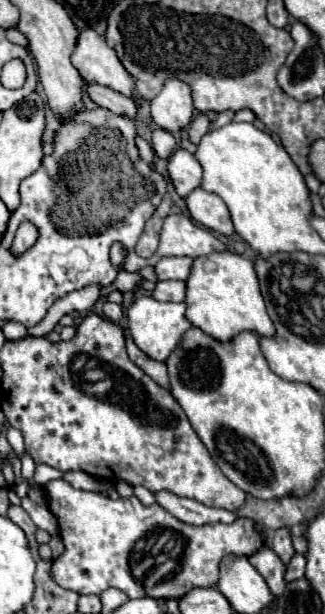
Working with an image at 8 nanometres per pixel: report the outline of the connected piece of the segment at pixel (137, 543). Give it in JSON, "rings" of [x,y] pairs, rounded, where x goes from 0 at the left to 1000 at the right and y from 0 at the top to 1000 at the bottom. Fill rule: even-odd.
{"rings":[[[160,782],[129,792],[142,808],[148,831],[172,840],[182,873],[197,883],[197,902],[166,912],[160,938],[166,945],[209,961],[240,967],[314,967],[326,958],[363,958],[388,964],[400,974],[554,974],[578,961],[622,954],[658,954],[671,938],[671,919],[695,902],[745,902],[788,899],[812,879],[775,866],[775,847],[726,844],[714,853],[628,853],[628,857],[585,857],[572,850],[542,847],[523,834],[492,827],[492,821],[437,824],[418,808],[400,811],[332,811],[308,801],[258,801],[222,795],[197,782]]]}

